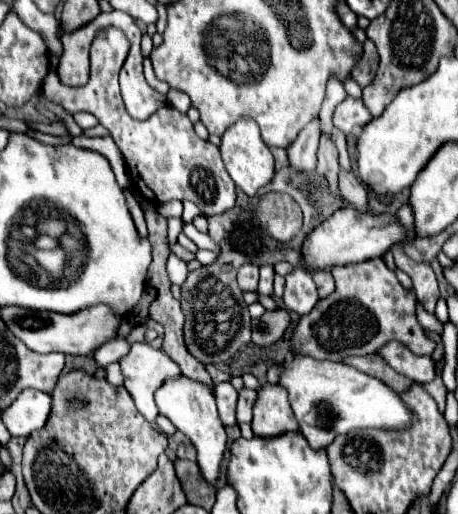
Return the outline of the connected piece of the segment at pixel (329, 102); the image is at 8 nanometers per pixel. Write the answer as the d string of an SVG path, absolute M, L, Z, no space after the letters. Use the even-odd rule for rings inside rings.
M331 76L329 82L327 82L326 95L321 106L319 119L321 124L321 133L326 134L328 137L330 136L333 142L335 144L337 143L336 145L338 149L342 147L343 151L340 153L341 156L343 156L342 169L344 171L350 171L351 161L347 152L346 136L341 131L338 131L337 133L332 123L333 112L337 104L344 101L346 97L347 94L343 88L342 83L339 82L335 76ZM343 164L345 164L345 166L349 166L349 170L345 170L345 168L343 168Z

